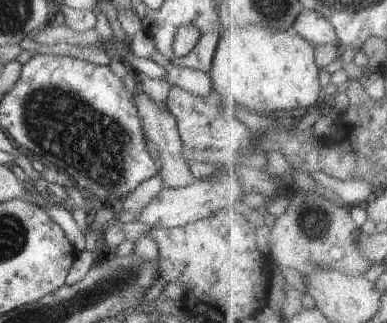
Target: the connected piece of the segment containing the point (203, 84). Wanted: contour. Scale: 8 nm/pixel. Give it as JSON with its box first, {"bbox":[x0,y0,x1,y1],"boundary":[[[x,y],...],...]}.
{"bbox":[164,65,214,97],"boundary":[[[172,65],[166,68],[164,78],[171,86],[176,86],[190,92],[192,95],[206,97],[214,90],[208,73],[204,73],[189,67]]]}

